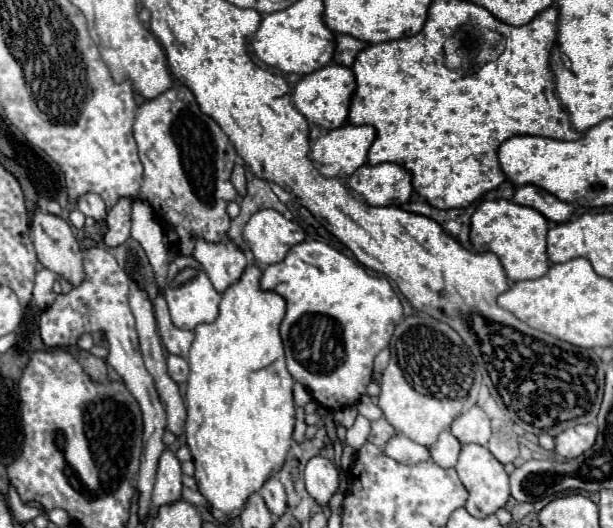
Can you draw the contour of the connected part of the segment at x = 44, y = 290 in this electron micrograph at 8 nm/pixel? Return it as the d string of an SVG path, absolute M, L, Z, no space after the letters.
M47 268L37 272L37 276L35 276L35 288L33 288L33 302L39 308L47 308L55 300L53 282L55 282L55 272L51 272Z

